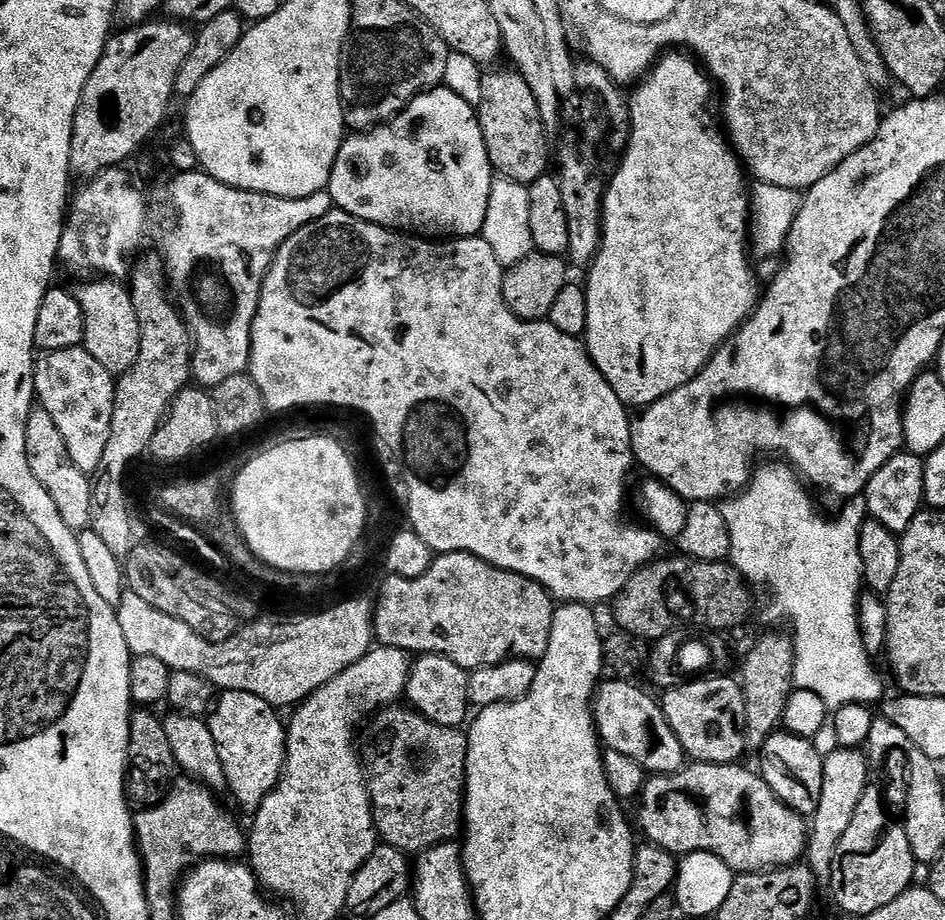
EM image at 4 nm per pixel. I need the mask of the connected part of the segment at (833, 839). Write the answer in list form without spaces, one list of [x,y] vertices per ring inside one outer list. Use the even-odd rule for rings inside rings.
[[[837,747],[835,751],[824,756],[822,798],[818,802],[815,816],[810,820],[810,835],[806,849],[806,863],[820,882],[831,881],[832,863],[838,850],[838,842],[842,842],[842,834],[846,834],[850,822],[854,822],[858,802],[870,786],[868,780],[870,761],[867,755],[855,748]]]

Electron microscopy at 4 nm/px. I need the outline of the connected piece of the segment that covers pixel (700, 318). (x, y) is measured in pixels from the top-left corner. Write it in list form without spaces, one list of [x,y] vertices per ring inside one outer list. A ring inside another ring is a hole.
[[[672,50],[652,65],[652,71],[631,92],[628,113],[632,119],[632,129],[628,134],[628,145],[619,157],[620,165],[617,166],[612,181],[607,181],[604,190],[604,229],[600,238],[600,249],[586,269],[588,281],[583,281],[582,284],[586,294],[586,330],[582,340],[594,366],[602,374],[602,378],[610,382],[610,390],[614,390],[614,394],[618,394],[618,398],[629,409],[643,410],[690,382],[708,365],[712,353],[724,341],[732,339],[736,329],[752,315],[762,295],[762,288],[749,256],[750,188],[747,183],[744,185],[746,169],[740,157],[726,143],[725,133],[719,127],[712,128],[708,103],[712,100],[712,92],[714,96],[714,84],[706,75],[705,69],[691,55]]]

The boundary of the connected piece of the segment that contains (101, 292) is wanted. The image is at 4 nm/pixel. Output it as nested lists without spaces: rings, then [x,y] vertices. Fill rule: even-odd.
[[[88,278],[74,288],[86,322],[82,347],[94,354],[94,358],[98,358],[98,362],[113,374],[123,374],[138,362],[140,345],[138,314],[134,310],[132,293],[120,284],[123,283],[116,278]]]

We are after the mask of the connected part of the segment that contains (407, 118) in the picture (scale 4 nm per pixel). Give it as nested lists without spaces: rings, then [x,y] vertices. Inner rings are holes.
[[[431,88],[421,96],[415,96],[410,100],[394,119],[386,124],[380,124],[377,128],[371,128],[368,132],[357,132],[345,139],[343,146],[338,150],[338,158],[332,167],[330,182],[327,191],[332,195],[333,205],[339,211],[350,214],[354,218],[362,218],[371,224],[377,224],[383,228],[393,230],[407,230],[421,238],[463,238],[466,236],[480,236],[484,231],[486,222],[486,206],[490,202],[490,190],[494,173],[492,163],[486,154],[486,142],[482,138],[482,126],[476,118],[476,109],[469,101],[463,100],[458,94],[454,94],[449,88]]]

